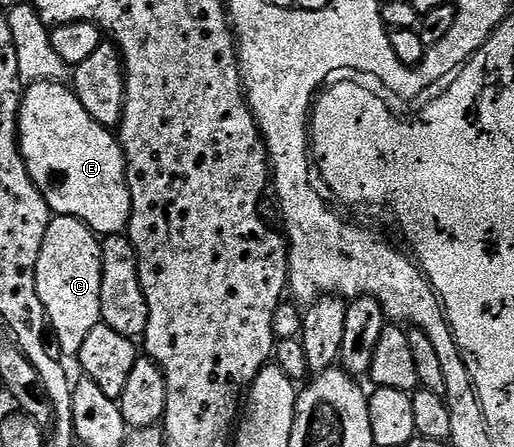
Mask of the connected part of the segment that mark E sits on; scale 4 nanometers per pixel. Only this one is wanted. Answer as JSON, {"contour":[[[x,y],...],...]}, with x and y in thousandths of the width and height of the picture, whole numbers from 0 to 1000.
{"contour":[[[76,181],[45,201],[35,313],[51,383],[107,483],[148,485],[196,532],[247,515],[257,456],[232,304],[179,264],[130,188]]]}

